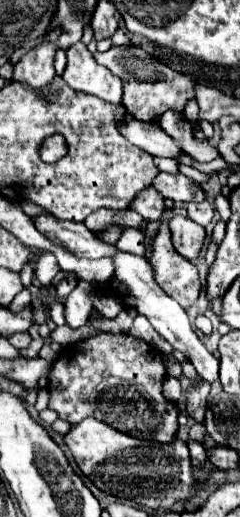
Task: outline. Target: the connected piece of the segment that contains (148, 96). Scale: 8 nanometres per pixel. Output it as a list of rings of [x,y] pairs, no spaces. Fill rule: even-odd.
[[[111,47],[107,53],[95,53],[97,63],[109,67],[123,81],[123,105],[125,109],[145,123],[163,115],[165,111],[183,113],[189,99],[195,97],[195,81],[183,73],[169,69],[167,65],[159,65],[157,61],[149,61],[149,55],[139,47]]]

